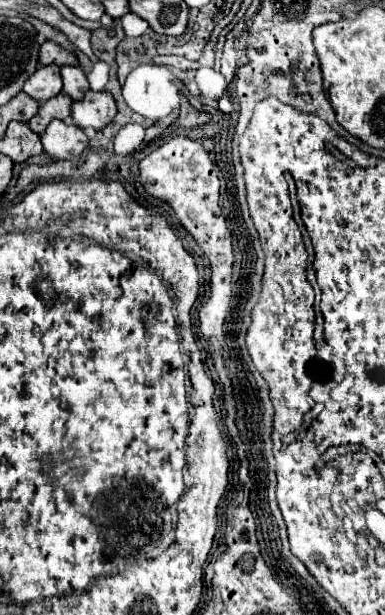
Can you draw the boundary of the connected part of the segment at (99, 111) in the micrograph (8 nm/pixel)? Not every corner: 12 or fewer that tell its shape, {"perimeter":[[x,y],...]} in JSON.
{"perimeter":[[87,91],[71,105],[81,129],[111,123],[115,101],[107,91]]}

